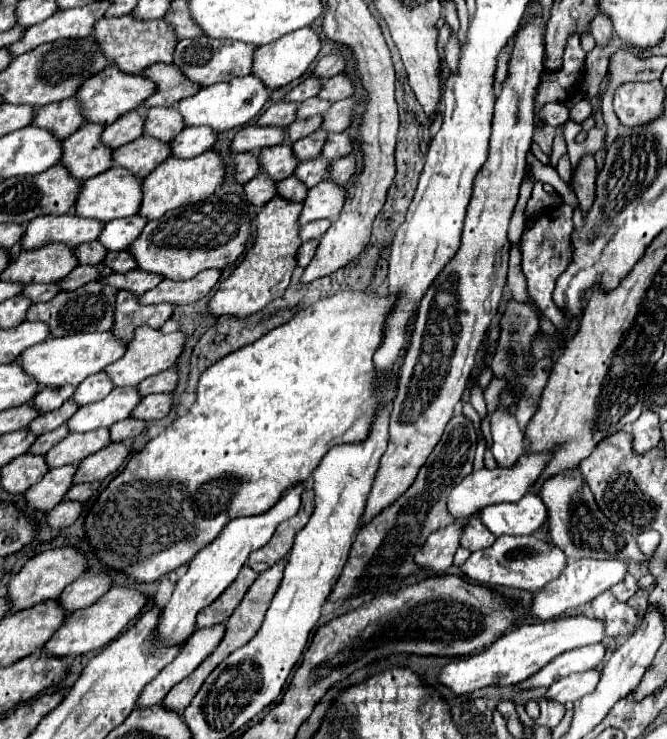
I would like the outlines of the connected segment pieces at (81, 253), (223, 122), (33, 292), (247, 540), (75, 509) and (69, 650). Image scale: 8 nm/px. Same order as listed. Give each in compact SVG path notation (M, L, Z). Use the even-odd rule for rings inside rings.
M91 241L91 243L83 243L79 247L75 247L75 257L79 261L79 265L99 265L101 259L105 257L105 247L99 241Z
M245 75L245 77L235 77L231 81L203 87L199 89L199 93L185 97L185 101L179 101L177 109L183 115L185 127L207 125L213 129L213 133L223 133L233 127L247 125L261 111L263 103L269 99L269 93L271 91L255 75Z
M49 283L49 285L25 285L25 289L21 291L23 297L31 299L33 303L43 303L49 301L51 297L55 297L59 293L57 283Z
M293 485L291 489L283 491L283 497L263 515L253 515L253 517L239 517L233 519L229 525L223 527L223 533L211 541L211 545L205 545L191 561L187 573L177 581L173 597L161 611L161 621L159 621L159 631L155 635L155 645L177 645L189 639L195 631L195 615L213 603L237 577L239 569L247 561L249 553L263 547L275 533L277 525L281 521L291 519L299 507L301 507L301 493L305 491L303 485Z
M61 501L55 509L51 509L47 513L45 523L49 529L63 529L63 527L69 527L81 513L83 513L83 503Z
M113 587L93 605L67 615L65 623L55 631L51 641L47 641L47 645L43 645L41 651L47 653L49 657L61 657L61 659L97 651L97 649L105 647L111 639L115 639L129 625L129 621L141 611L143 605L145 605L145 595L143 593L139 593L135 589Z

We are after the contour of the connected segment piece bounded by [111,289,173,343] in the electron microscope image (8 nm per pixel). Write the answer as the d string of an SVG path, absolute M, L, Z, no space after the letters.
M119 291L115 295L115 317L113 317L113 329L111 333L121 343L129 343L133 339L133 329L141 325L149 325L153 329L159 329L173 313L173 307L169 303L161 305L139 305L137 297L129 291Z

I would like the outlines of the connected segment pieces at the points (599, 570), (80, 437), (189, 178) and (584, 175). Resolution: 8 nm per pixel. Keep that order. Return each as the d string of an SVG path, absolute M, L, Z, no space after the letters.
M579 559L579 561L569 561L565 571L561 573L561 577L553 579L551 583L547 583L539 593L535 593L533 597L533 609L531 615L539 621L547 621L547 619L555 619L561 613L565 613L567 609L591 603L597 595L605 593L609 587L621 583L627 575L627 563L619 561L619 559L609 559L609 561L597 561L597 559Z
M95 429L87 433L69 433L59 445L49 449L47 467L63 467L63 465L77 465L87 455L97 453L99 449L109 445L109 429Z
M205 151L193 159L169 157L167 161L163 161L163 165L159 165L159 169L153 169L149 177L143 179L143 185L141 185L143 199L141 199L137 215L147 217L147 221L159 219L167 211L177 209L181 205L205 201L215 191L215 187L221 185L223 175L225 175L225 167L221 163L221 157L215 151Z
M583 157L577 173L575 173L575 195L579 197L579 207L581 213L587 215L587 209L591 209L593 201L595 201L595 181L597 181L597 167L595 167L595 159L593 157Z

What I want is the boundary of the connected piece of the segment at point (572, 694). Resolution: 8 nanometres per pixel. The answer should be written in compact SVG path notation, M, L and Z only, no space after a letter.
M589 669L589 671L573 673L573 675L567 675L567 677L555 681L555 685L551 685L545 695L559 703L579 701L579 697L593 693L597 683L599 683L599 669Z

